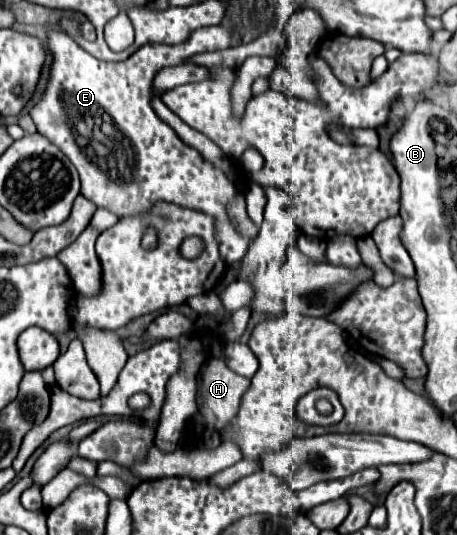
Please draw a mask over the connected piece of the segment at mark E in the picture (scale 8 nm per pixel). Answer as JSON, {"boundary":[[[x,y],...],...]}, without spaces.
{"boundary":[[[205,26],[195,30],[183,44],[167,46],[167,44],[145,44],[135,54],[131,54],[123,62],[101,62],[89,52],[85,52],[71,36],[63,32],[49,32],[47,46],[53,52],[53,68],[51,80],[43,94],[43,100],[31,110],[31,118],[37,124],[37,130],[51,140],[77,168],[81,176],[81,194],[87,200],[93,200],[97,208],[107,208],[115,212],[119,218],[141,216],[147,214],[155,202],[171,202],[181,208],[199,210],[215,220],[215,236],[219,240],[219,254],[225,264],[233,264],[241,260],[251,244],[249,238],[241,236],[227,214],[227,202],[235,196],[235,186],[227,176],[215,168],[209,160],[205,160],[195,148],[187,146],[171,126],[167,126],[151,108],[149,100],[151,80],[165,66],[177,66],[187,62],[191,56],[201,52],[225,50],[231,46],[231,32],[221,26]]]}

